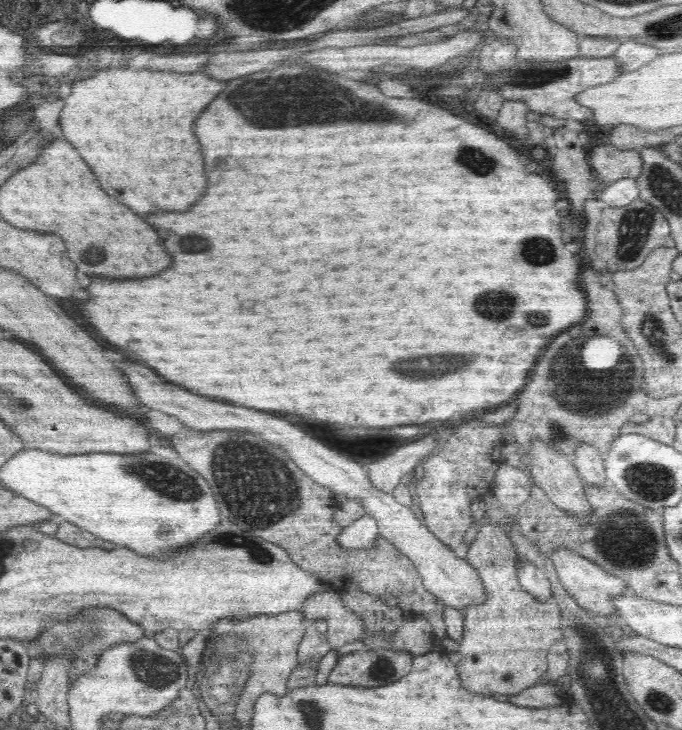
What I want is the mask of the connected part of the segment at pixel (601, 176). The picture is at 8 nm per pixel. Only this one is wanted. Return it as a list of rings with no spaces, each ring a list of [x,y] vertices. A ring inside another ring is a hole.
[[[596,146],[587,159],[602,185],[622,178],[636,178],[643,170],[642,158],[634,150],[618,150],[615,146]]]

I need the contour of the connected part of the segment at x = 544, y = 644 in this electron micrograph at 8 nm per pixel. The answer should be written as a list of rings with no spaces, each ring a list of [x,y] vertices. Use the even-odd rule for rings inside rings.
[[[515,517],[508,518],[505,525],[504,523],[484,523],[479,530],[480,534],[477,534],[470,547],[465,548],[464,553],[462,553],[466,562],[478,571],[478,577],[484,585],[484,591],[486,591],[488,598],[486,598],[486,602],[462,609],[465,613],[465,622],[461,645],[458,650],[448,653],[448,657],[459,672],[460,683],[466,690],[479,695],[513,695],[536,685],[547,669],[549,648],[565,639],[560,625],[562,613],[557,603],[553,599],[541,602],[526,593],[519,584],[516,566],[518,566],[518,559],[521,556],[518,556],[507,535],[511,526],[516,524]]]

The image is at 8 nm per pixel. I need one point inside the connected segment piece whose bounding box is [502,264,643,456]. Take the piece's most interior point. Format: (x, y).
(562, 392)

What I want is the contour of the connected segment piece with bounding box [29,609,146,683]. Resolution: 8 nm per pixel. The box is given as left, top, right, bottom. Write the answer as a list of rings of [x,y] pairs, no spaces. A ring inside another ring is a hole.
[[[88,609],[82,610],[80,614],[68,616],[62,622],[56,622],[54,627],[47,627],[40,637],[29,643],[30,645],[40,647],[41,651],[37,655],[46,655],[45,660],[49,658],[48,654],[43,654],[43,652],[48,652],[48,650],[52,650],[50,657],[64,651],[74,653],[74,660],[72,660],[72,666],[70,666],[69,683],[71,683],[78,675],[93,669],[93,666],[97,664],[99,654],[104,649],[122,642],[136,642],[136,640],[145,637],[145,631],[140,624],[132,622],[117,610]],[[52,642],[54,642],[54,648],[46,648]]]

